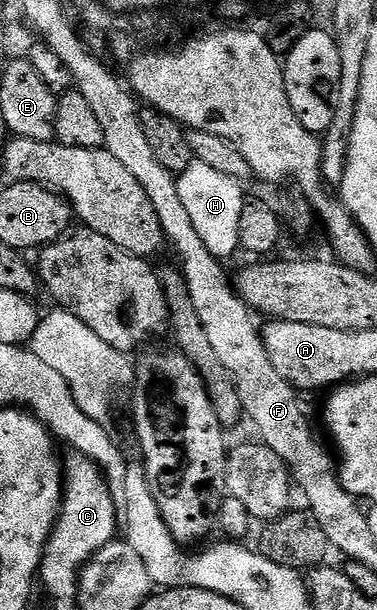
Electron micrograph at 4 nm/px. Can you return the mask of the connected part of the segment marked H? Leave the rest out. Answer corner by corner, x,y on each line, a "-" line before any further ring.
193,160
183,174
178,175
181,200
185,204
189,216
193,219
193,228
197,228
197,236
205,240
205,246
213,256
227,260
234,250
240,249
239,229
241,228
241,212
245,195
236,179
217,172
217,168
209,168
209,164

